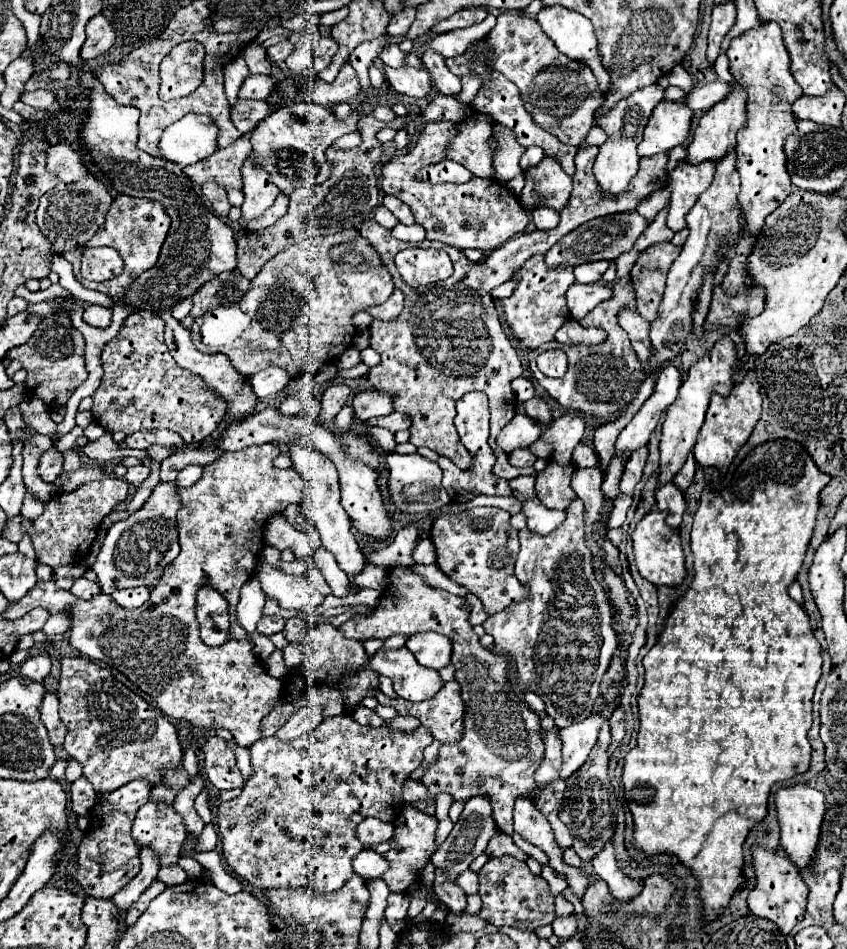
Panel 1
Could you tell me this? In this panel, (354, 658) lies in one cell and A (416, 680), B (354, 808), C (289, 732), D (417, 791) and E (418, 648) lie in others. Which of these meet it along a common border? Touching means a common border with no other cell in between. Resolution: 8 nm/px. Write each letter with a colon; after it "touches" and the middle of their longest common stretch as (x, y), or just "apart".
A: touches (374, 668)
B: touches (337, 715)
C: touches (297, 710)
D: apart
E: apart

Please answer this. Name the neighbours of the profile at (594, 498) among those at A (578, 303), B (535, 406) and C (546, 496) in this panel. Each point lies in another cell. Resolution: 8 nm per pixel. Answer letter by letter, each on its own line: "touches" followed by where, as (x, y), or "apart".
A: apart
B: apart
C: touches (571, 482)

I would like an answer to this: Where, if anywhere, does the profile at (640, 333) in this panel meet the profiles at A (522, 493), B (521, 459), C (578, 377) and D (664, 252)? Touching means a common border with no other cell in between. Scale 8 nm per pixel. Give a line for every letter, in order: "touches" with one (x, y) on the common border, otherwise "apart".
A: apart
B: apart
C: touches (628, 336)
D: touches (641, 316)

